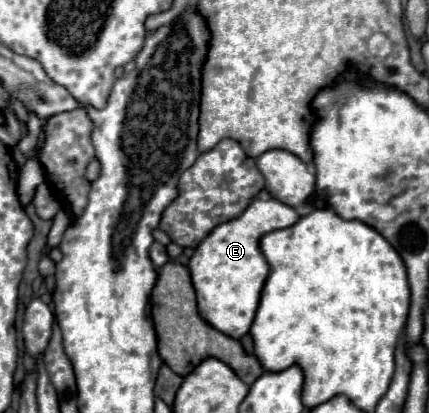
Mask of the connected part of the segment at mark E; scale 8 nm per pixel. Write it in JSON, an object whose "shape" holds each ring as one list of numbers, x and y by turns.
{"shape":[[262,190,240,218,216,226,200,242,194,256,190,258,188,268,198,296,198,310,206,322,232,338,242,338,250,330,266,274,270,272,270,266,258,246,258,238,270,230,294,226,298,218,300,214,292,206,278,202,276,198,268,196,266,190]]}

